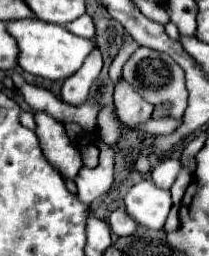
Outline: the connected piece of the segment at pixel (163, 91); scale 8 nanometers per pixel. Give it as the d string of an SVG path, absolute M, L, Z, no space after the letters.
M138 48L136 54L124 64L122 76L128 76L128 82L134 88L138 88L138 92L150 104L156 106L160 102L170 102L170 108L172 108L170 116L180 118L184 114L186 104L188 104L188 90L186 90L186 84L184 84L184 72L170 56L164 56L162 52L156 52L152 48Z

